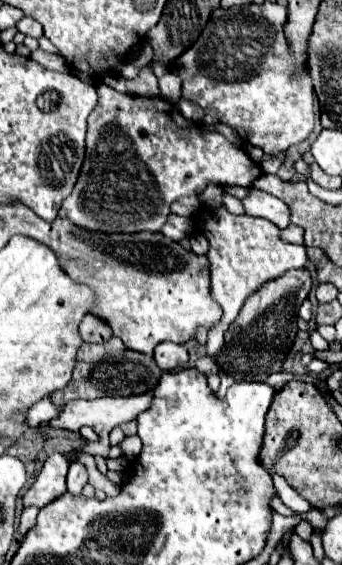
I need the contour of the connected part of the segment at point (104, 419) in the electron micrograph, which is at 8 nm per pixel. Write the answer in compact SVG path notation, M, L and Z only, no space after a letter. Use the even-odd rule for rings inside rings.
M152 390L138 394L138 396L112 396L112 398L96 398L96 400L78 400L78 402L70 402L64 406L62 414L58 418L54 418L50 422L50 426L54 428L64 428L64 430L80 430L82 426L90 426L94 428L94 432L98 434L98 442L90 442L86 448L82 448L82 452L88 454L100 454L104 458L108 458L108 434L114 426L124 424L124 422L132 422L136 420L136 416L144 410L150 410L152 406Z

